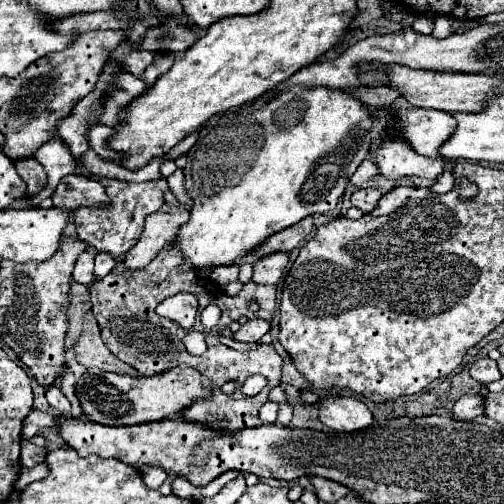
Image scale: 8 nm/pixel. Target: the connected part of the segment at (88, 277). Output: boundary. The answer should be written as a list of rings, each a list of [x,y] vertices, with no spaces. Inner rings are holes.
[[[84,251],[84,253],[78,257],[78,261],[76,261],[76,265],[74,265],[72,277],[74,277],[78,283],[82,283],[82,285],[90,285],[90,283],[94,281],[94,255],[92,255],[92,253]]]

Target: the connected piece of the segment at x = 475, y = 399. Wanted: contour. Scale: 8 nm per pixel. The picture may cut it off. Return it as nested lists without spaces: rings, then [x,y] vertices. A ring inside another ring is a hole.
[[[462,395],[454,403],[454,417],[462,421],[472,421],[478,415],[484,415],[484,403],[486,399],[482,395]]]

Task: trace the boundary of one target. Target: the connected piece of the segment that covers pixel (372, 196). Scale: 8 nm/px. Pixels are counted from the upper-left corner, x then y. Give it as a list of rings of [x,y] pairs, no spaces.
[[[358,189],[352,193],[350,199],[352,199],[352,205],[358,207],[362,213],[370,213],[378,205],[380,197],[382,193],[378,189]]]

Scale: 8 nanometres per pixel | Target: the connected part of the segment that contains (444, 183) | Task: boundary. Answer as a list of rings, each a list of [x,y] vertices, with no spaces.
[[[448,169],[448,173],[444,173],[444,177],[440,177],[440,179],[430,187],[430,191],[432,191],[432,193],[448,193],[452,187],[454,187],[454,179],[452,179],[452,173],[450,173],[450,169]]]

